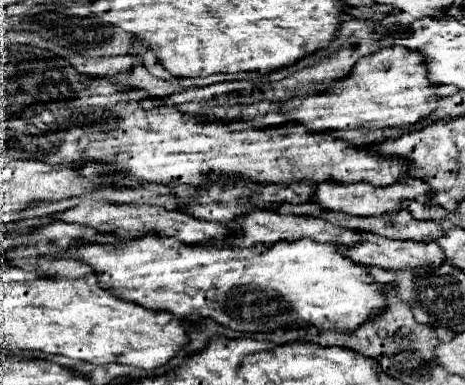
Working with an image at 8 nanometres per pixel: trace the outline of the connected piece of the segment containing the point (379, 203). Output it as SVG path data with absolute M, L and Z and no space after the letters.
M416 177L402 179L402 181L396 181L394 185L386 185L386 187L366 185L364 181L362 183L352 183L352 185L338 183L338 181L324 181L324 183L318 183L316 191L314 191L314 203L318 203L320 207L330 209L330 211L342 211L342 213L348 213L348 215L362 215L362 217L394 213L394 211L402 209L400 203L404 199L416 199L420 203L428 203L426 183L416 179Z

